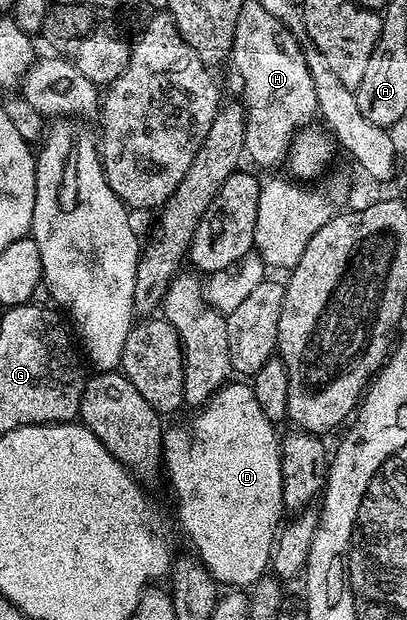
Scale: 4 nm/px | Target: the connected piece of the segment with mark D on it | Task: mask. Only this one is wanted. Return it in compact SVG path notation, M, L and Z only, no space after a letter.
M230 381L221 390L213 394L213 398L204 407L194 410L193 415L186 423L181 423L178 427L173 427L164 432L163 435L163 471L169 474L169 483L173 486L173 495L177 498L177 519L181 522L181 527L185 530L187 538L193 542L196 558L200 559L209 572L213 574L218 584L229 589L249 589L254 583L260 581L261 576L270 570L273 557L275 540L279 535L279 528L282 526L283 518L286 514L285 502L283 501L283 477L281 476L281 444L279 442L278 428L259 409L259 401L255 401L255 393L252 386L245 381Z

